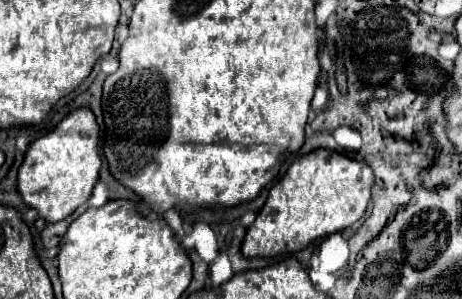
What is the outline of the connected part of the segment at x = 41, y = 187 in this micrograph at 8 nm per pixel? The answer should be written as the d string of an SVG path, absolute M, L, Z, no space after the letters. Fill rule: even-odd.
M80 107L66 115L54 131L36 139L28 147L24 163L18 169L18 193L46 223L62 221L88 201L98 181L100 165L98 125L94 113L88 107Z

